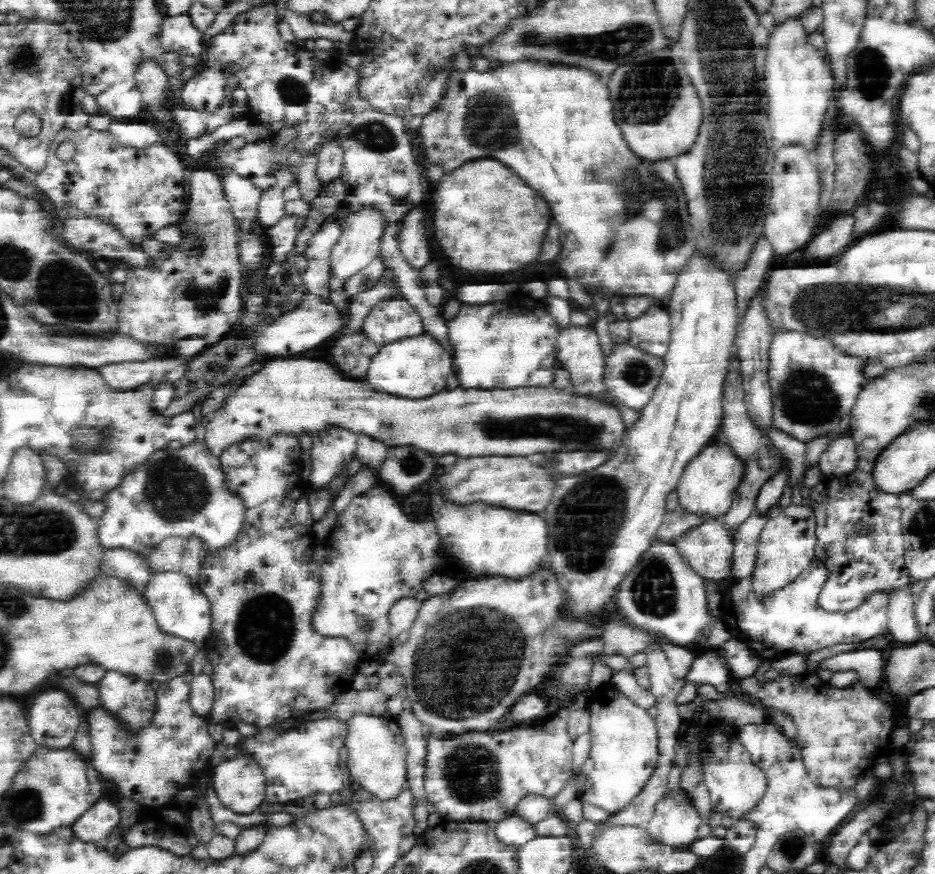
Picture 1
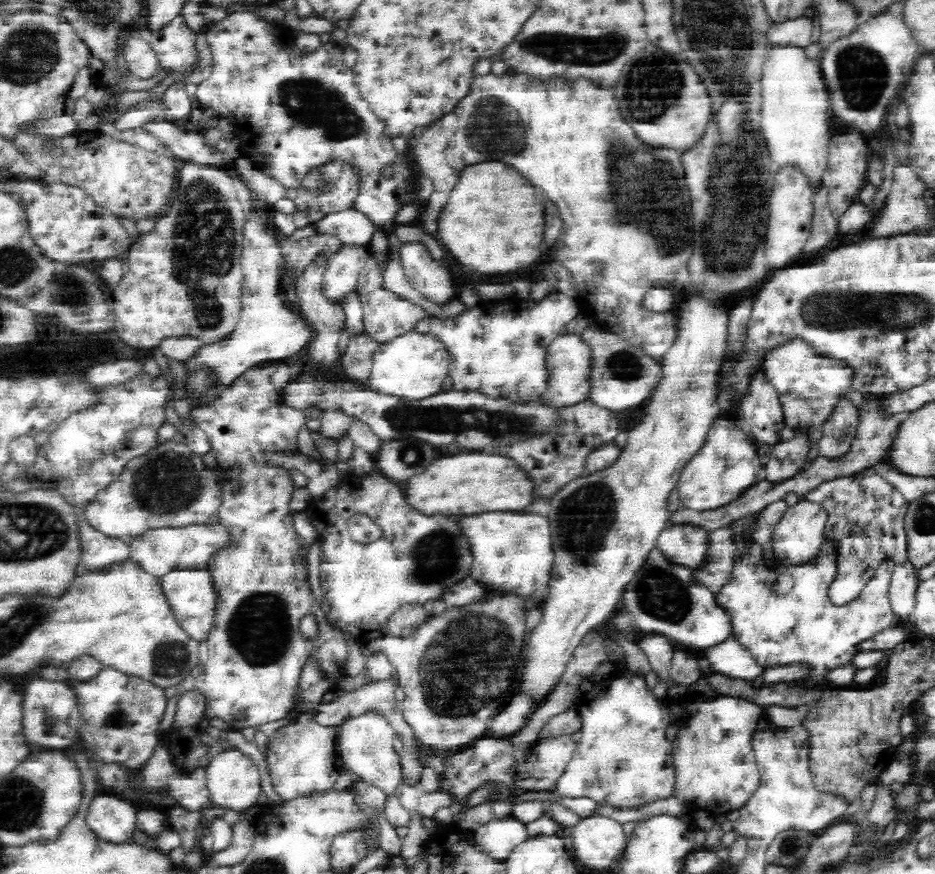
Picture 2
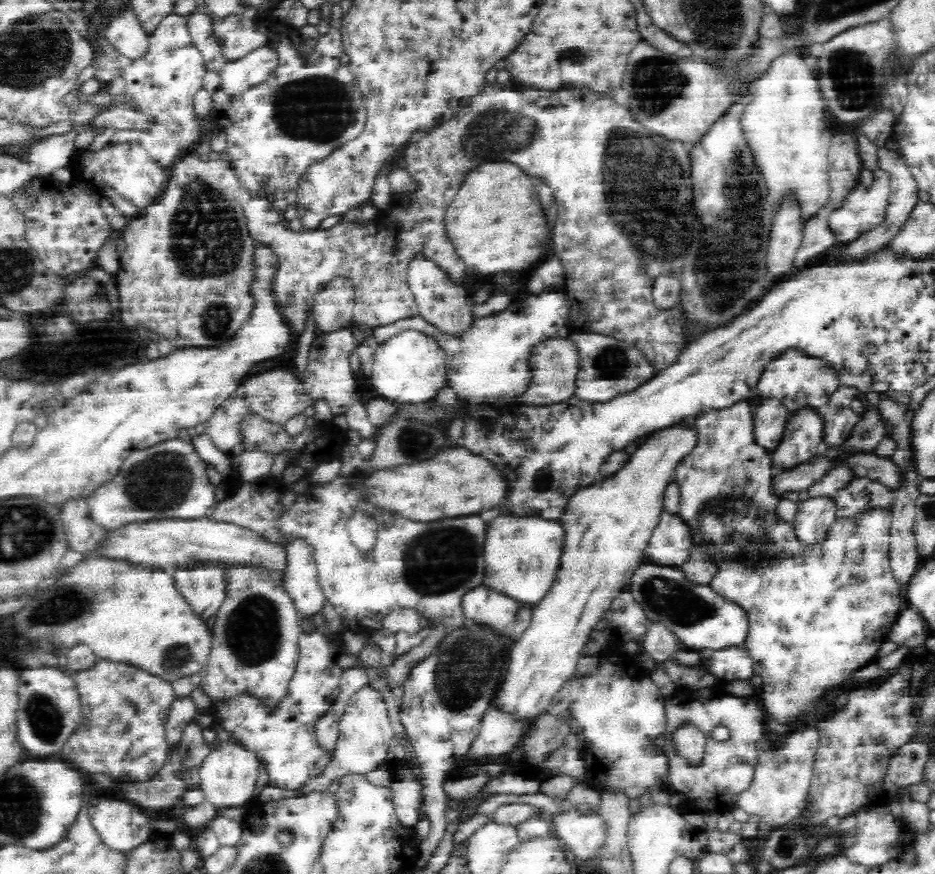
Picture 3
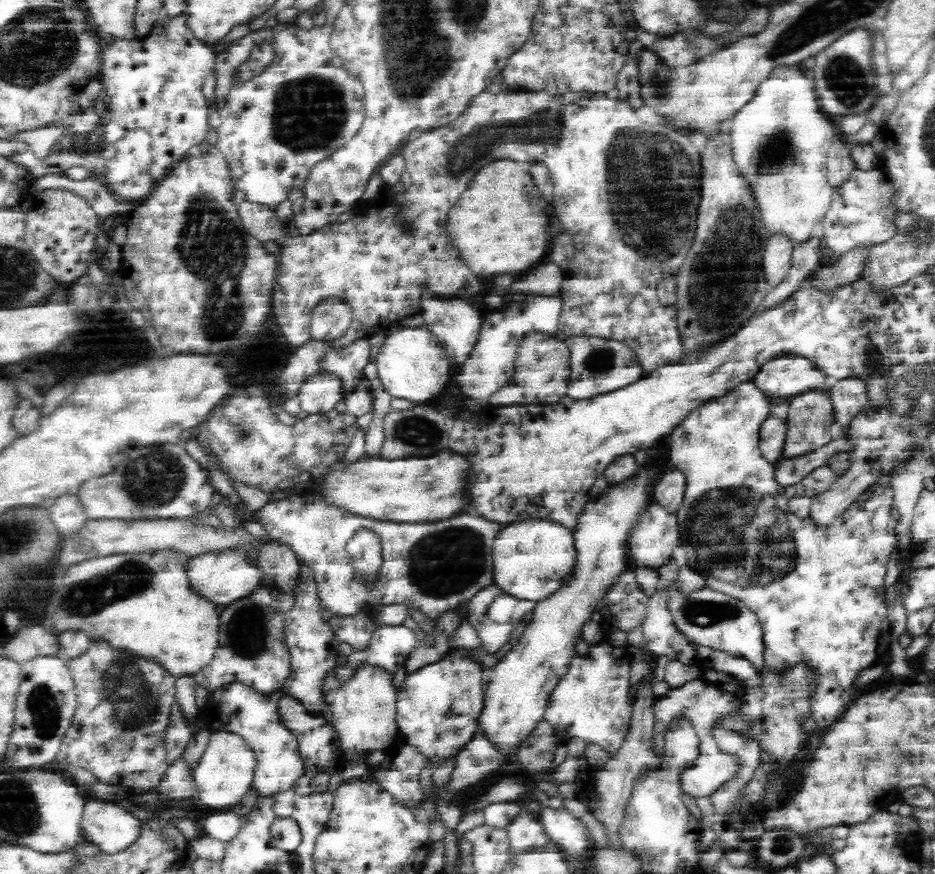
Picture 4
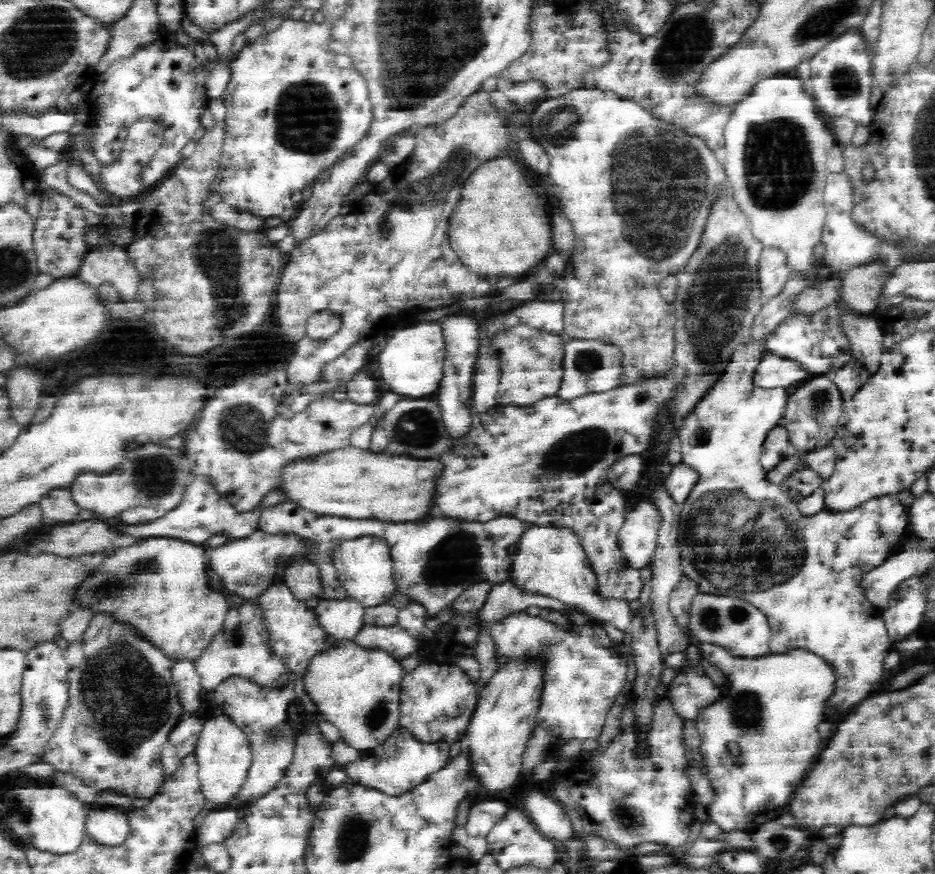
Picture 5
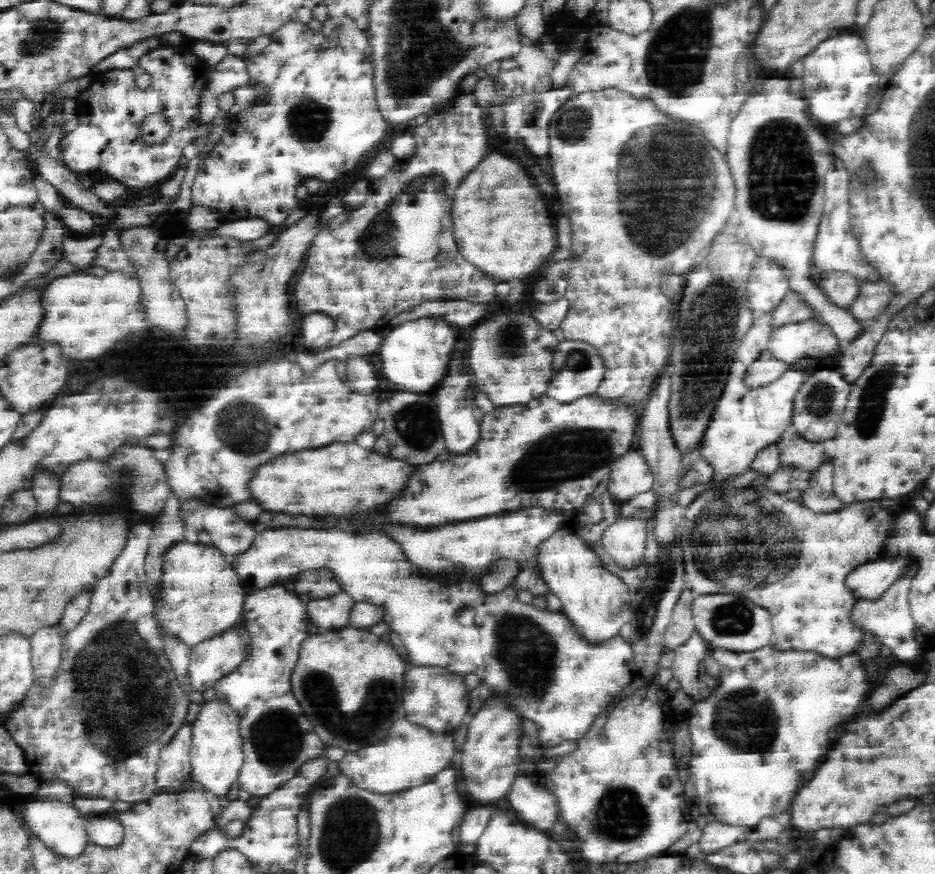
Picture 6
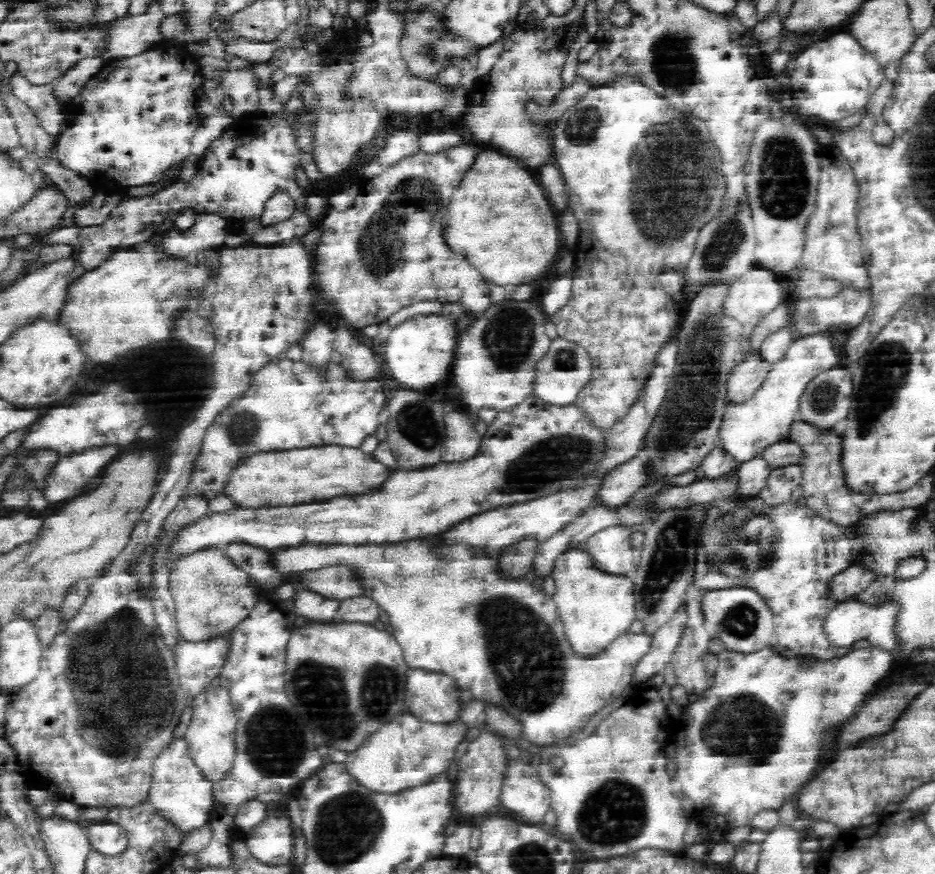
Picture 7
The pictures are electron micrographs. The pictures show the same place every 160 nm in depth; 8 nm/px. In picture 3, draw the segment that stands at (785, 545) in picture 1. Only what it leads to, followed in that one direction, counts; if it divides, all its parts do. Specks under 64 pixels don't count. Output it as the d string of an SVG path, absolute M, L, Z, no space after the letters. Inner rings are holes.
M809 498L800 502L796 519L791 524L800 542L805 544L822 543L828 530L837 520L837 503L834 498Z

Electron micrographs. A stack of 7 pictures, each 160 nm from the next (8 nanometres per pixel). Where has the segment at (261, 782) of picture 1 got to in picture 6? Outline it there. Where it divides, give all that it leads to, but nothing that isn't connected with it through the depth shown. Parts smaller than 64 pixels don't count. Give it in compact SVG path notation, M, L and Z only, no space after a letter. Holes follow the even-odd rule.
M215 698L202 702L200 712L191 725L191 760L193 778L204 792L216 796L228 794L243 763L242 737L239 733L239 716L224 699Z

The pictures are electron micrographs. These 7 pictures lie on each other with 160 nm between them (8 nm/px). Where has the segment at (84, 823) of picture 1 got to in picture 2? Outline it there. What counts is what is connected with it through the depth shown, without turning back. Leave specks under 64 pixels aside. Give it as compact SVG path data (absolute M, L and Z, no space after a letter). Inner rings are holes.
M109 792L96 795L88 808L86 822L100 839L112 844L134 844L136 814L140 807Z

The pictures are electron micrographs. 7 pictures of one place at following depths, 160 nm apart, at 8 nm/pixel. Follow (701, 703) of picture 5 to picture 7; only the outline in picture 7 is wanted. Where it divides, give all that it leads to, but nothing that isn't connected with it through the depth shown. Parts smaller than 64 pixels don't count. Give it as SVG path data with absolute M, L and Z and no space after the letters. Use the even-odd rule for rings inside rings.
M702 594L685 602L687 614L685 629L678 647L672 656L671 665L675 670L678 684L689 693L702 695L709 687L709 674L704 668L704 658L709 653L711 635L704 625Z

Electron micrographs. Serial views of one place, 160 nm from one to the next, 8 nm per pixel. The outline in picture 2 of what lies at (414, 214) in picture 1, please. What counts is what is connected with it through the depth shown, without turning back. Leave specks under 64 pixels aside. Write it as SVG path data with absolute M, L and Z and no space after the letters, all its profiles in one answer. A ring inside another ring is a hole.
M404 242L399 250L404 274L412 288L419 292L436 309L442 309L448 302L458 298L452 272L432 258L428 249L419 242Z

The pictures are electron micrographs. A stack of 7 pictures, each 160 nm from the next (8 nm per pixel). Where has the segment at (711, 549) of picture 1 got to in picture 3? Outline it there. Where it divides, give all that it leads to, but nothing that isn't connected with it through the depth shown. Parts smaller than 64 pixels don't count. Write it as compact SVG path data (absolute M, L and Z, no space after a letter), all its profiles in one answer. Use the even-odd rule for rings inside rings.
M665 509L660 512L658 526L652 530L643 551L644 562L657 566L681 568L689 559L693 544L687 524Z

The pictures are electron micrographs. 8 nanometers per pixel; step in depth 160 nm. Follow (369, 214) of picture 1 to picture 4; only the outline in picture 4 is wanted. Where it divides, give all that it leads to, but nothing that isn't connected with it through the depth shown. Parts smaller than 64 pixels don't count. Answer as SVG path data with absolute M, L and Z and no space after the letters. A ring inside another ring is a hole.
M326 298L310 316L309 337L312 340L329 341L342 336L351 325L351 310L346 304Z

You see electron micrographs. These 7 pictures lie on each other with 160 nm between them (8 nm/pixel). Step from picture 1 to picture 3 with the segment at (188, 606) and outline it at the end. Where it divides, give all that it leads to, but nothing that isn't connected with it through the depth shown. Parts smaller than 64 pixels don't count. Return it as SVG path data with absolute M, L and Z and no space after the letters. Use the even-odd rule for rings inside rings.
M216 561L215 563L200 564L190 569L171 570L171 573L180 594L183 594L183 597L192 605L192 609L200 614L200 617L209 619L217 613L226 598L229 586L229 572L224 563Z

